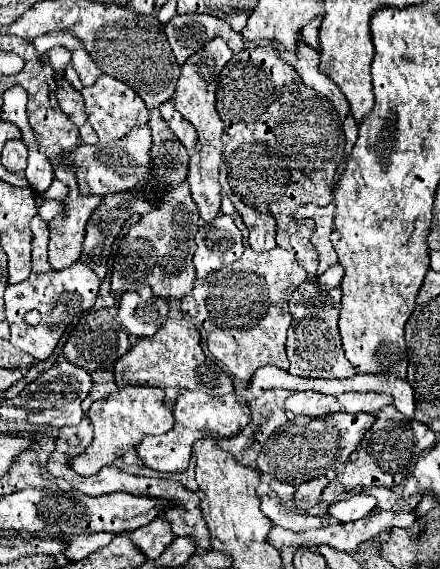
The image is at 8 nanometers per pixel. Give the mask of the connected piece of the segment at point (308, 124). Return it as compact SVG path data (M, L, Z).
M254 48L236 52L222 68L216 110L228 134L226 162L232 192L252 208L270 212L278 220L278 246L294 252L300 266L316 276L318 252L310 244L314 222L294 222L292 212L307 203L326 206L332 202L336 168L344 160L344 120L336 116L332 100L304 88L296 66L286 64L274 50Z

